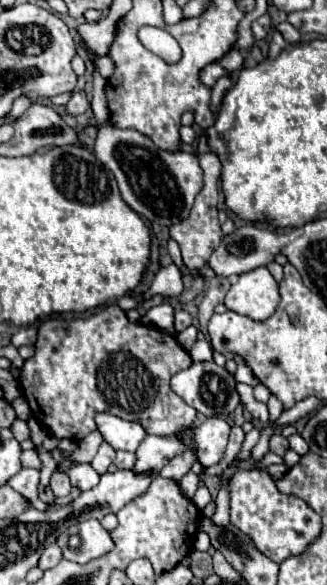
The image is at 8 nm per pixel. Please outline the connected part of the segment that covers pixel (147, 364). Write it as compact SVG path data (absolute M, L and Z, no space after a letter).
M109 305L99 313L85 319L53 321L47 319L39 327L39 339L35 343L35 355L27 359L19 373L19 384L23 395L37 419L59 439L81 441L96 429L95 413L111 413L127 421L137 421L149 435L173 437L185 429L193 429L197 423L197 411L189 407L169 387L169 379L191 365L189 353L177 343L173 335L161 333L159 329L129 323L125 311L117 305Z

